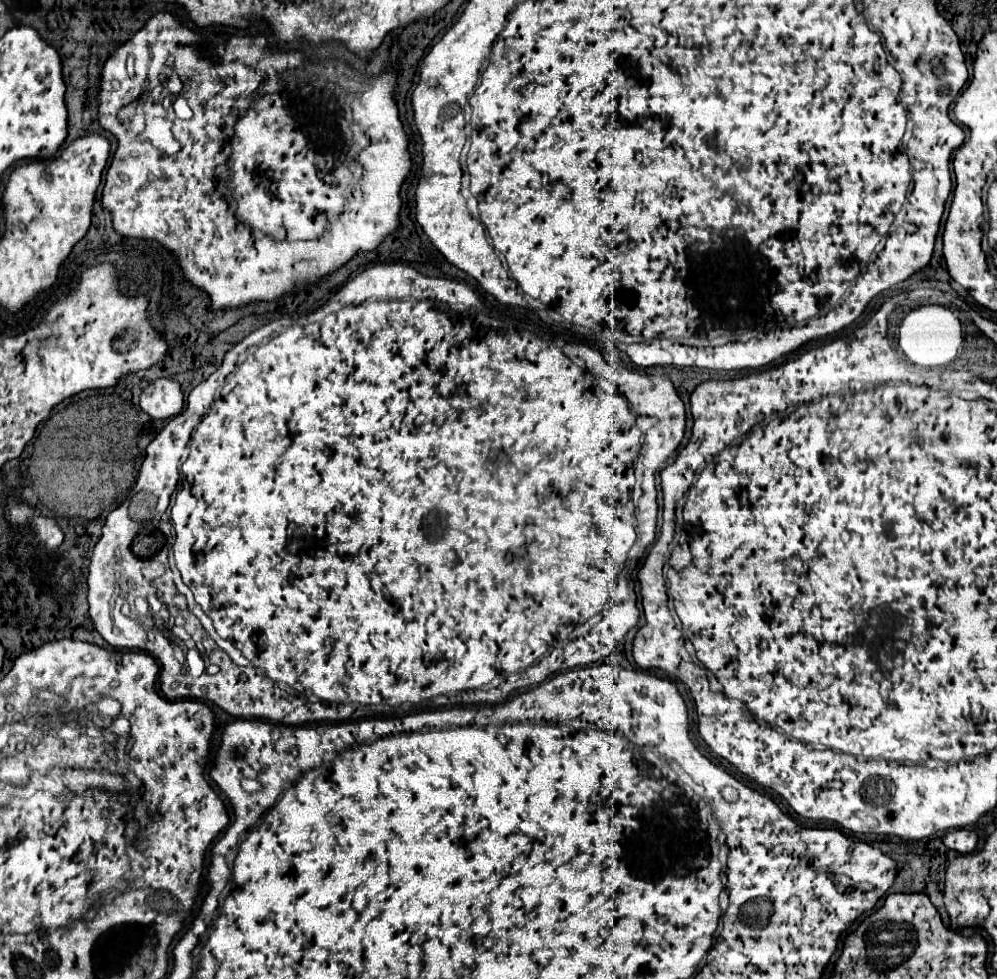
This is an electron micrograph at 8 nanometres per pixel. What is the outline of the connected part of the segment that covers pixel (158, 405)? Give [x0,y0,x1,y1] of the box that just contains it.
[141,378,183,418]

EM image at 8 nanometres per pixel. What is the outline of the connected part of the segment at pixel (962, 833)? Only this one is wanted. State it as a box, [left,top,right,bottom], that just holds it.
[943,830,979,854]

